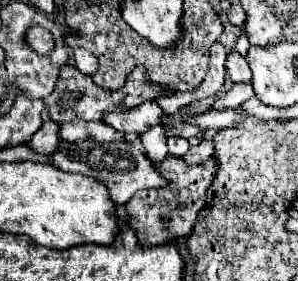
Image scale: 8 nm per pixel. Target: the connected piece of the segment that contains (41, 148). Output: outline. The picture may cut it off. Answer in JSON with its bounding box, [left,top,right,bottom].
[28,120,60,154]

